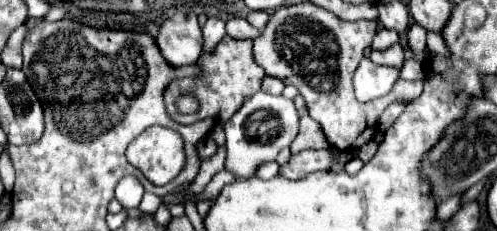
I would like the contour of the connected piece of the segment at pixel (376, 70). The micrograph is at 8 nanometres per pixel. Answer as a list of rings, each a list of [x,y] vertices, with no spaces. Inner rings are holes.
[[[363,58],[353,76],[355,96],[359,98],[359,102],[369,102],[385,96],[393,88],[397,78],[399,70],[393,70],[391,66],[377,66],[369,58]]]

